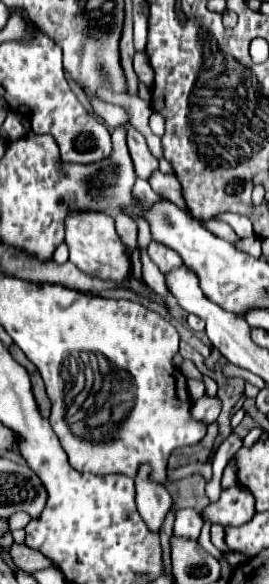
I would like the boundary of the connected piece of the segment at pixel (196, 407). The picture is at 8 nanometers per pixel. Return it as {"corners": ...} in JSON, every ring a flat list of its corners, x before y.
{"corners":[[199,398,191,406,191,416,195,420,203,420,207,426,217,420,219,412,221,412,219,398]]}

